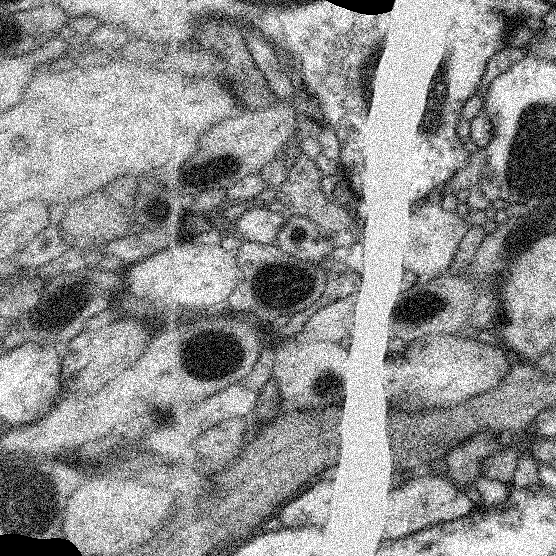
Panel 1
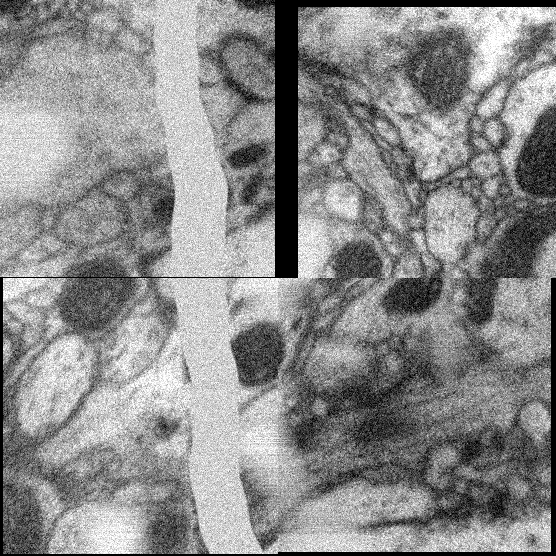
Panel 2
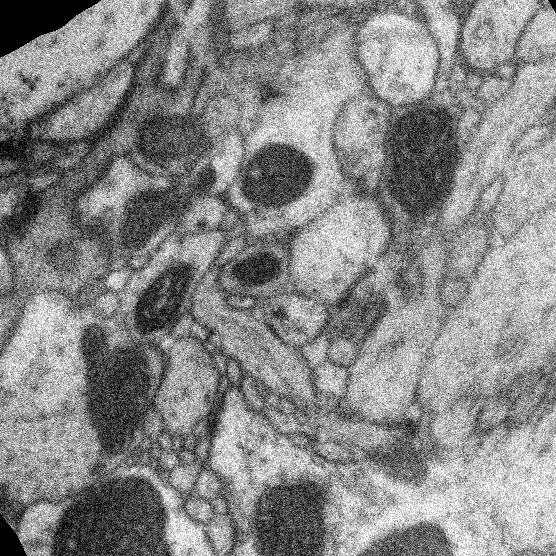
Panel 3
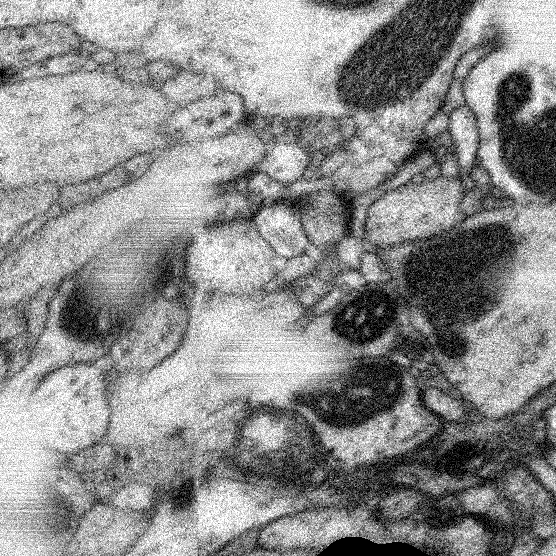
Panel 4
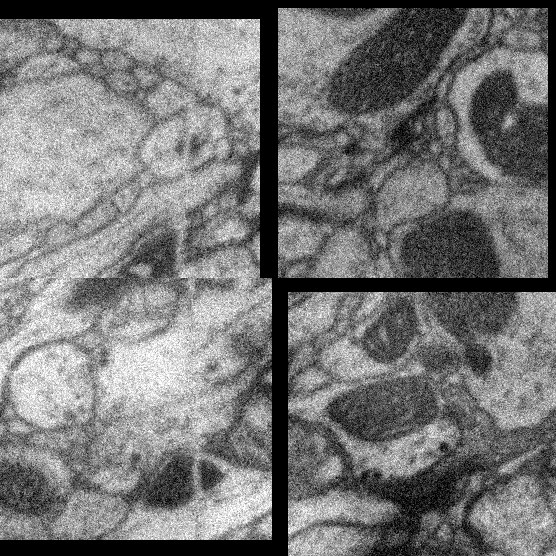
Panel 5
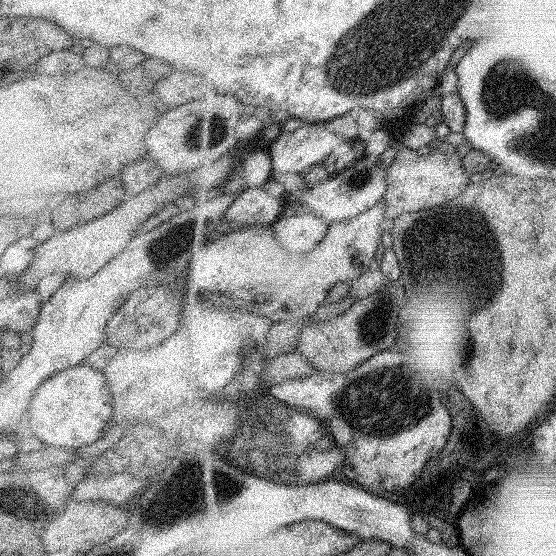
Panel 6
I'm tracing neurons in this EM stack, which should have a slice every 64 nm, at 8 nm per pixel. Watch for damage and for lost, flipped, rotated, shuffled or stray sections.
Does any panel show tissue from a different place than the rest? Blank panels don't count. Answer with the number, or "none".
none

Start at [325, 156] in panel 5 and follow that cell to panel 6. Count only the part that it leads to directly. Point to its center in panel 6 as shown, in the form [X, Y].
[296, 152]

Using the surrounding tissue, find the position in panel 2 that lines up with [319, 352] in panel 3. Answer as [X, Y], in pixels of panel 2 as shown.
[331, 170]

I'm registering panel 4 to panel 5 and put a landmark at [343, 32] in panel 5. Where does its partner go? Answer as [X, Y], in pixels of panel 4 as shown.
[350, 17]

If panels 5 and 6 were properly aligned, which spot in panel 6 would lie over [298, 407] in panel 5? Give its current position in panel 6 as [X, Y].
[287, 393]

